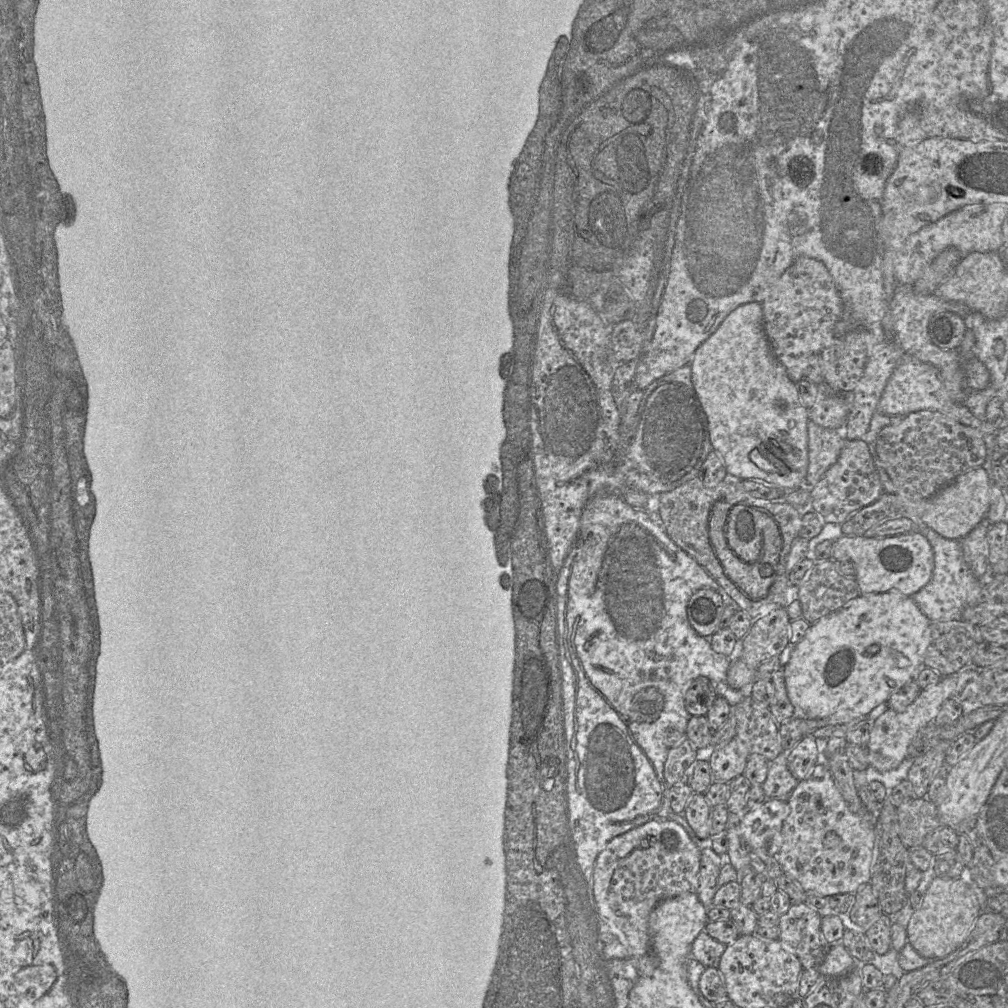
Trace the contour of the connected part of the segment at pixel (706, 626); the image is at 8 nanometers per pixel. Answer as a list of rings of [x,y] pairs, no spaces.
[[[698,590],[693,594],[687,606],[690,625],[700,636],[711,638],[717,632],[725,607],[726,604],[717,591]]]

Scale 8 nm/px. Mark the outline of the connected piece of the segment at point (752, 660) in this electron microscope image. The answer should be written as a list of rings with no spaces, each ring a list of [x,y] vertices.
[[[786,608],[774,609],[753,621],[750,631],[742,640],[741,659],[756,669],[765,661],[779,658],[790,644],[791,622]]]

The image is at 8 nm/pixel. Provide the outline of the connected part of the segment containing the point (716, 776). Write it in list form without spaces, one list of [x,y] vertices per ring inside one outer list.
[[[736,736],[723,746],[711,747],[707,759],[714,781],[729,783],[743,774],[749,755],[744,742]]]

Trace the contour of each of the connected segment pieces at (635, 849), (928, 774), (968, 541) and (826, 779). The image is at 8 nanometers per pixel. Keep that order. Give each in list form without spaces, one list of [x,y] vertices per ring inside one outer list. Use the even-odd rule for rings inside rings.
[[[650,820],[612,838],[597,857],[594,868],[594,896],[598,911],[611,920],[626,935],[631,958],[638,962],[640,976],[651,976],[658,966],[658,957],[651,950],[649,916],[656,905],[664,899],[695,892],[696,877],[700,870],[701,847],[688,835],[685,829],[672,820]]]
[[[942,740],[926,753],[916,757],[908,772],[915,799],[926,798],[929,785],[945,763],[945,757],[954,741]]]
[[[985,518],[969,534],[959,540],[965,561],[974,576],[982,582],[988,579],[991,573],[987,540],[990,526],[991,523]]]
[[[817,763],[810,774],[797,783],[787,802],[790,812],[782,826],[782,845],[773,855],[786,875],[794,879],[806,894],[820,896],[855,894],[862,885],[869,883],[875,844],[873,822],[863,821],[850,810],[827,765]]]

